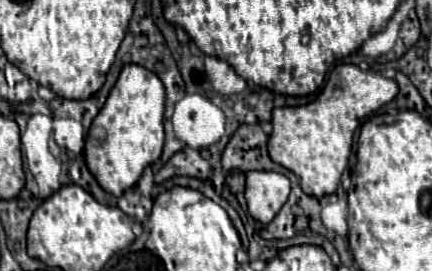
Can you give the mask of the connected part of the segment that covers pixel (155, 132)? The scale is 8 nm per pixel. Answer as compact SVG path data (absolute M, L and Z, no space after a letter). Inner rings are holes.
M126 64L122 68L104 108L90 126L84 146L88 170L106 192L122 196L138 182L144 168L160 158L164 144L164 102L164 86L154 72L138 64Z

